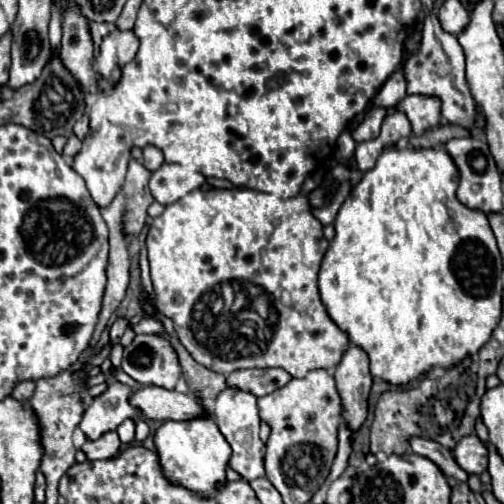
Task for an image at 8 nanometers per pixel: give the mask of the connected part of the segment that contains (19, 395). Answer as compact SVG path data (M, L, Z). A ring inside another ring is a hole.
M22 382L14 388L12 398L18 400L18 402L26 402L26 400L30 400L32 394L34 394L34 382Z

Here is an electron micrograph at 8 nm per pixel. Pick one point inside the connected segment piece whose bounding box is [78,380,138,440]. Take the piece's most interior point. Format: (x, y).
(108, 410)

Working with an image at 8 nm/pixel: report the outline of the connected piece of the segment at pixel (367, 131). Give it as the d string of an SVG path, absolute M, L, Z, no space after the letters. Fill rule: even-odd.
M378 106L368 108L364 122L352 132L352 138L356 140L356 144L376 138L380 134L380 126L382 126L384 116L386 116L386 110L384 108L378 108Z

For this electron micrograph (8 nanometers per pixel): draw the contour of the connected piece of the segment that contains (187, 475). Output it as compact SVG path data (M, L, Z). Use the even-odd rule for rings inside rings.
M204 414L194 420L184 420L184 422L164 422L154 436L156 450L160 454L160 462L164 468L164 474L172 480L178 482L180 486L186 486L188 490L194 490L198 494L214 494L218 490L218 482L226 480L226 466L230 460L230 444L218 430L214 416Z

